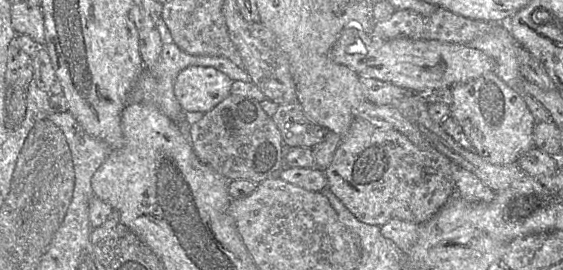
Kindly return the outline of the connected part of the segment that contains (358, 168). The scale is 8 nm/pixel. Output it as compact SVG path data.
M356 116L346 135L341 138L330 164L323 171L326 189L362 223L382 226L390 220L399 219L421 225L435 215L454 195L453 162L429 142L417 146L399 131L376 128L365 120Z

